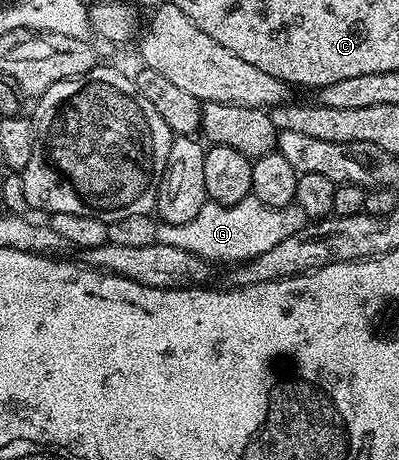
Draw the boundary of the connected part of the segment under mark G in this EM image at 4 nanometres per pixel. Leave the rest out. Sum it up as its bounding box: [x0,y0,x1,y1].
[157,196,309,263]

